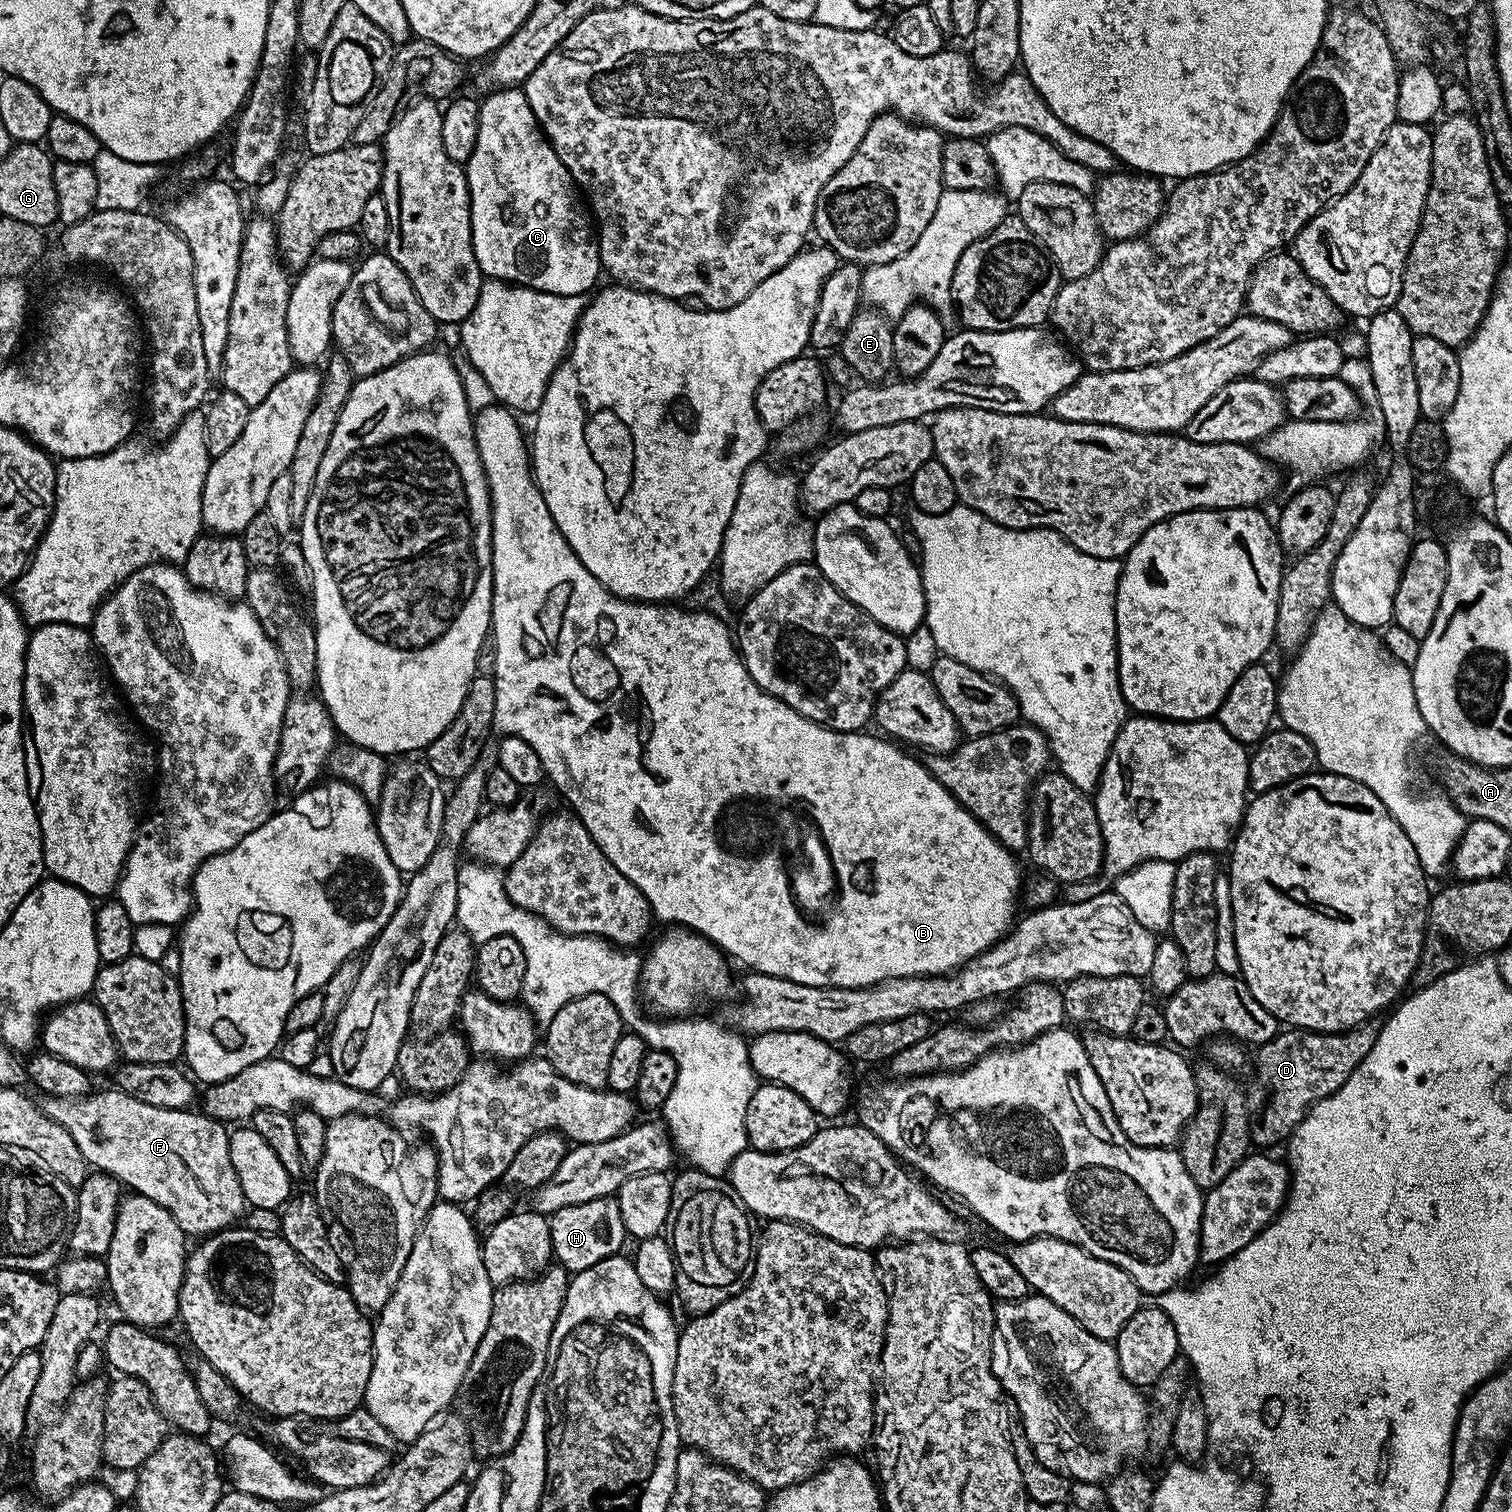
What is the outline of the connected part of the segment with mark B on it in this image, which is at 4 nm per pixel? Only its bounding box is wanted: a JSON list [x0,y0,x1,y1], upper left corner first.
[474,402,1022,988]

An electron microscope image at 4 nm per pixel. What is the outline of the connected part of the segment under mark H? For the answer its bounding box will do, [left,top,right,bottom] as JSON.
[548,1196,626,1274]

